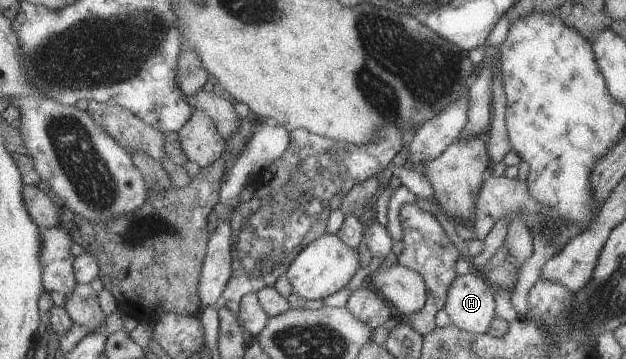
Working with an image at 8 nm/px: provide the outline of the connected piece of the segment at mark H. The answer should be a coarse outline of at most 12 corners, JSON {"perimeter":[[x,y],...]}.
{"perimeter":[[477,272],[456,276],[443,310],[460,329],[484,334],[493,290]]}

